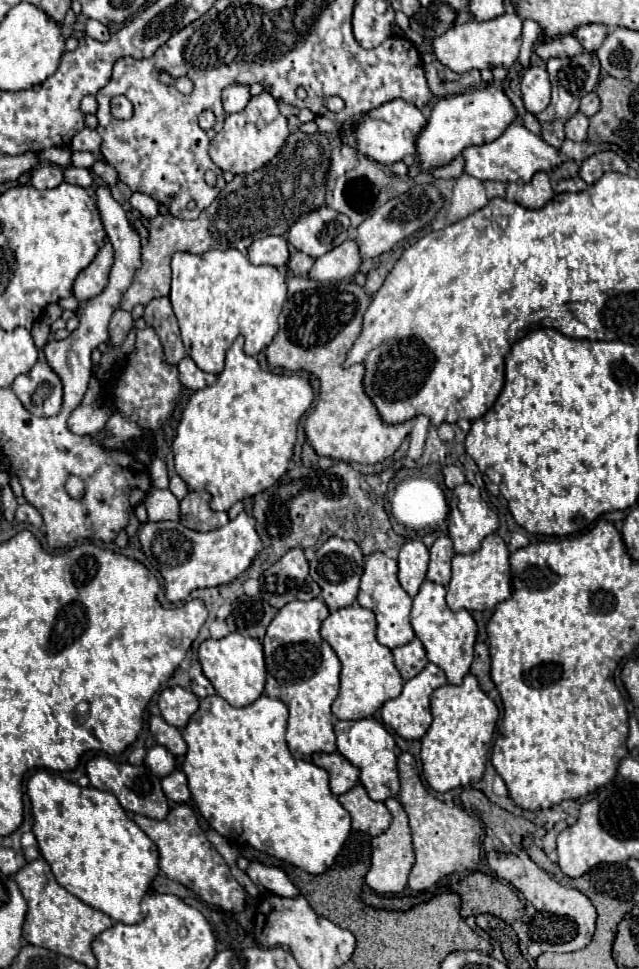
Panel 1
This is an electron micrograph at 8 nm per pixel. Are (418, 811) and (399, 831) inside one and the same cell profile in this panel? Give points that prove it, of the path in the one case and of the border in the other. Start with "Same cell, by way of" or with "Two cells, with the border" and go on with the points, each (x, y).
Two cells, with the border (397, 799), (401, 802), (405, 813), (408, 815), (415, 854), (415, 862), (408, 876), (407, 889)

